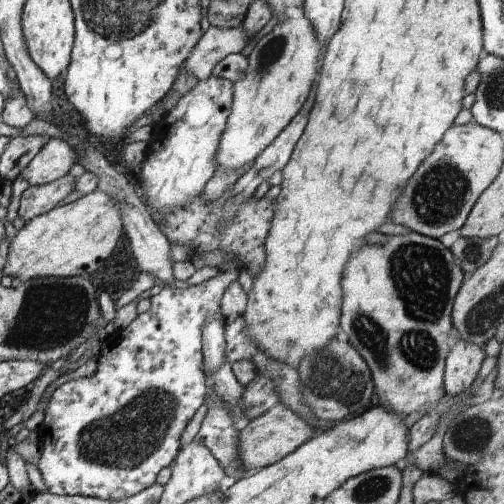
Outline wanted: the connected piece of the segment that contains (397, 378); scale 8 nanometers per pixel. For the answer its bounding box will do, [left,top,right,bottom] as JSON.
[339,231,464,417]

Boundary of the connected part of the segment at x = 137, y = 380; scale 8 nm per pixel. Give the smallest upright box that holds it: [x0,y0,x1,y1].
[37,259,240,501]

